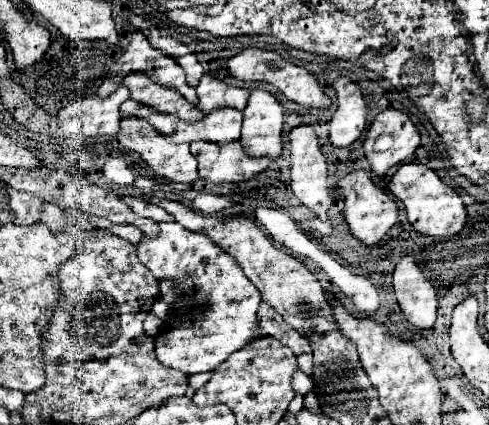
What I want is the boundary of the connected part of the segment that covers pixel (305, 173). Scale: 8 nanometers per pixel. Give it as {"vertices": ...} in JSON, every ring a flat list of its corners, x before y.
{"vertices":[[297,126,289,132,287,138,289,138,287,150,289,150,289,162,291,162,291,190,303,206,307,206,319,218,323,218,327,216,327,210,333,204,333,198,329,192,329,180,327,180,327,160,321,152,315,130,313,126]]}

